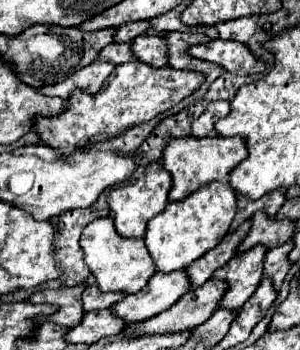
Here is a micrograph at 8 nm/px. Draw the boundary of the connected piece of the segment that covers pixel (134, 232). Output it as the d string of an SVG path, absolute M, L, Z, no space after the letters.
M158 161L156 163L150 163L146 167L144 177L136 179L136 183L114 187L108 193L108 207L110 207L110 217L114 219L114 225L116 225L118 235L120 237L142 239L144 233L146 233L148 221L166 207L170 187L172 187L172 177L170 177L168 171L164 171L164 167Z

